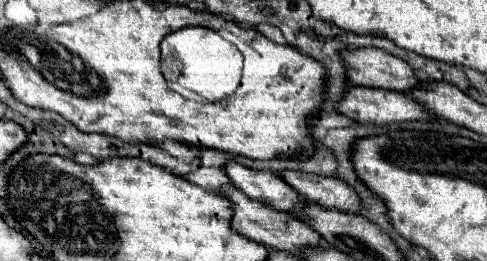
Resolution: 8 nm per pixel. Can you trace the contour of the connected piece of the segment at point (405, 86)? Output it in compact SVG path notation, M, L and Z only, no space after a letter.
M357 48L341 52L347 80L355 86L387 88L409 92L419 86L417 74L401 58L377 48Z

